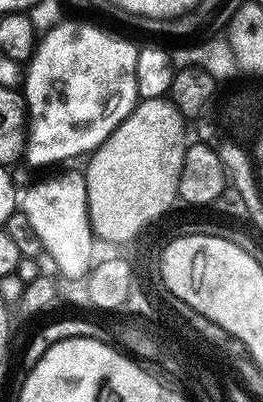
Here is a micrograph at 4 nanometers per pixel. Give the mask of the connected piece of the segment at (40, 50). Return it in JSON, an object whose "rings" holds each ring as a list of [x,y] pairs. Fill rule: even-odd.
{"rings":[[[64,18],[59,21],[57,26],[53,26],[48,32],[42,33],[38,37],[34,52],[30,59],[26,61],[25,71],[21,76],[21,99],[25,105],[25,143],[23,146],[22,159],[27,159],[27,164],[31,168],[47,168],[50,164],[59,164],[62,160],[71,160],[74,156],[86,157],[113,134],[113,130],[120,124],[126,116],[139,103],[140,98],[137,94],[137,54],[139,48],[131,40],[126,40],[123,36],[114,36],[111,32],[106,32],[103,28],[98,28],[95,24],[86,24],[83,20],[70,20]]]}

